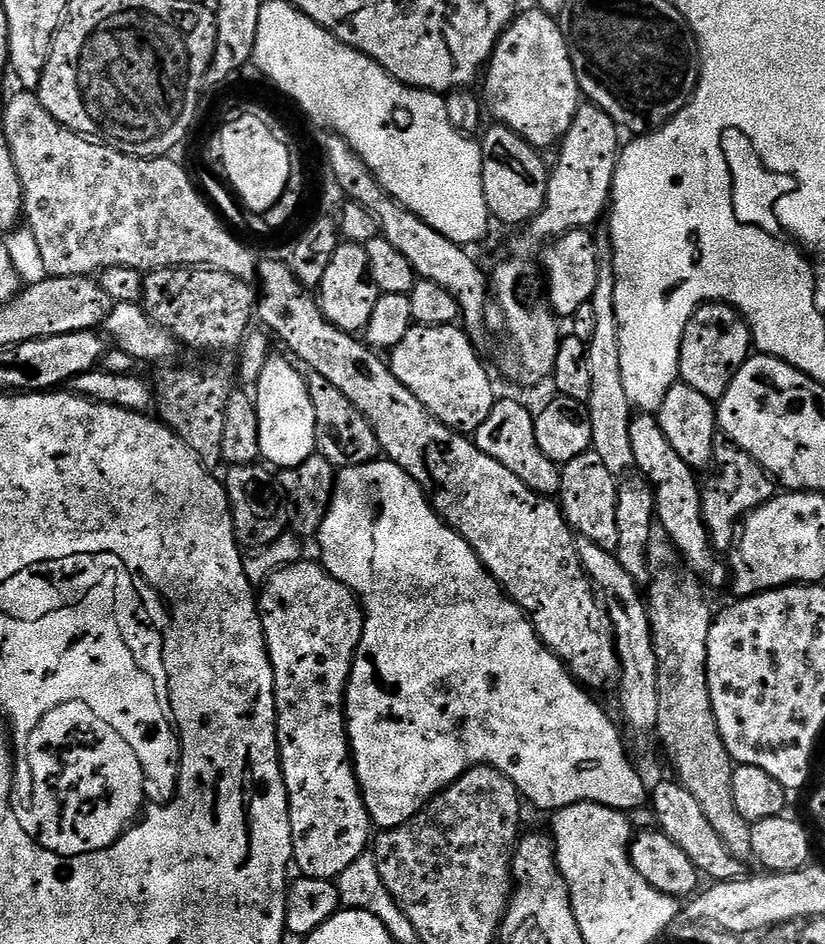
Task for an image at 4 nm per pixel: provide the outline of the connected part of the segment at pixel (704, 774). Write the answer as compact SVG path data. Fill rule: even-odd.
M658 522L653 523L650 530L646 558L646 603L657 654L658 722L655 735L676 771L674 776L680 787L694 794L698 806L702 806L702 814L706 814L706 822L714 826L714 834L722 838L730 854L744 862L752 856L752 825L738 814L738 806L734 806L734 761L726 750L726 742L722 742L722 734L718 734L714 706L710 706L706 642L710 638L714 608L704 597L705 585L701 577L684 563L684 555Z

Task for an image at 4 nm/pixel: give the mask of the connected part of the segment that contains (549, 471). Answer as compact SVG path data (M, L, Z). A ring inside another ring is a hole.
M497 399L495 406L486 417L486 422L478 426L474 433L474 443L480 447L482 454L494 458L494 462L502 462L510 474L515 474L530 490L540 496L555 497L560 490L560 468L538 446L536 437L536 418L533 409L519 404L516 400Z

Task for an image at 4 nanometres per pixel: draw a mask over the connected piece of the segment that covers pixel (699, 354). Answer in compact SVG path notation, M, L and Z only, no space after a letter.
M704 304L690 318L680 347L680 380L707 400L719 402L742 370L754 341L743 315L728 304Z

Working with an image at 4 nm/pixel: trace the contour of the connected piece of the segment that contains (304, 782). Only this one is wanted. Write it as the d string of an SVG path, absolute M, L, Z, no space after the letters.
M301 562L292 564L289 568L279 568L264 581L258 592L258 607L260 618L264 621L264 637L268 643L268 657L274 670L274 690L276 691L276 744L280 747L280 768L284 771L284 785L288 791L288 813L290 814L290 830L292 831L292 859L294 868L300 876L322 878L335 881L337 876L350 866L369 847L368 831L373 831L374 825L368 815L368 807L364 805L364 796L360 792L360 781L356 779L354 761L348 743L348 721L346 719L346 697L348 680L354 674L356 654L361 651L364 639L364 610L355 591L347 583L336 580L319 563L307 564Z

